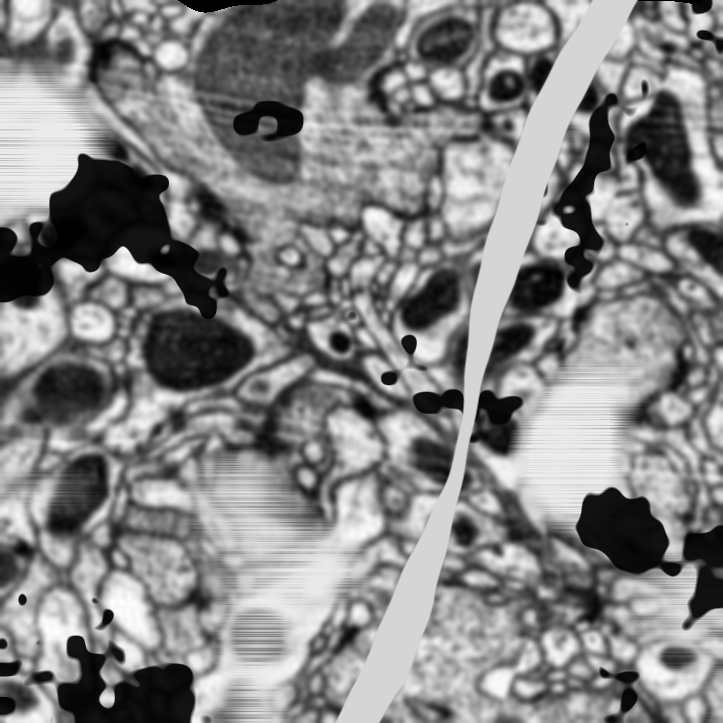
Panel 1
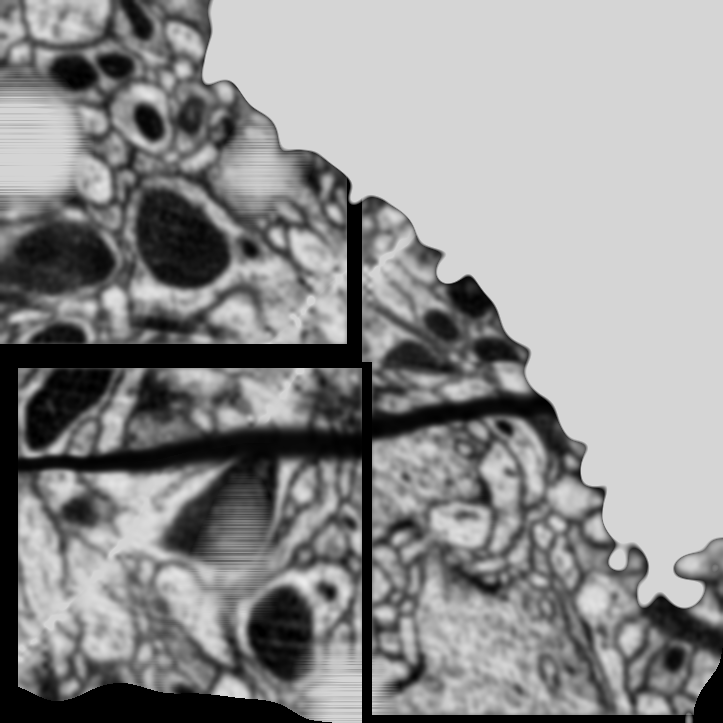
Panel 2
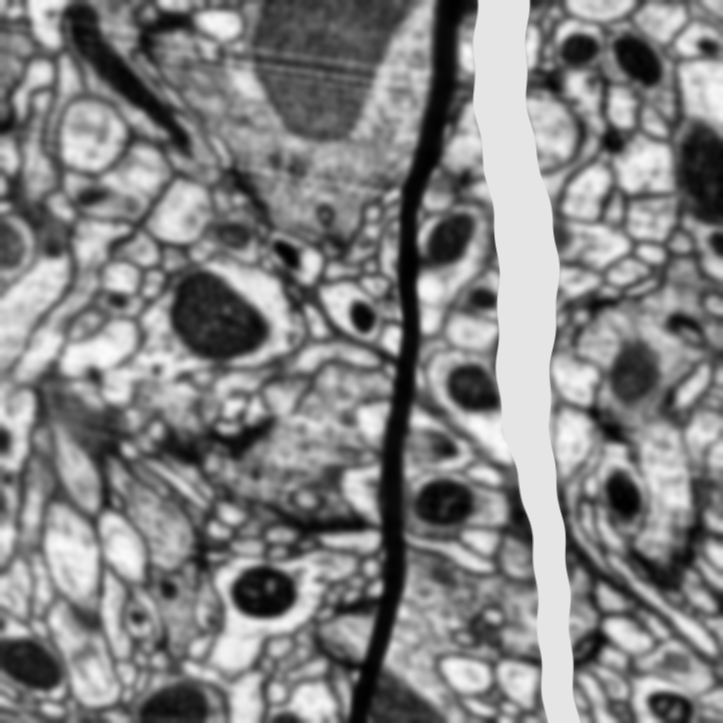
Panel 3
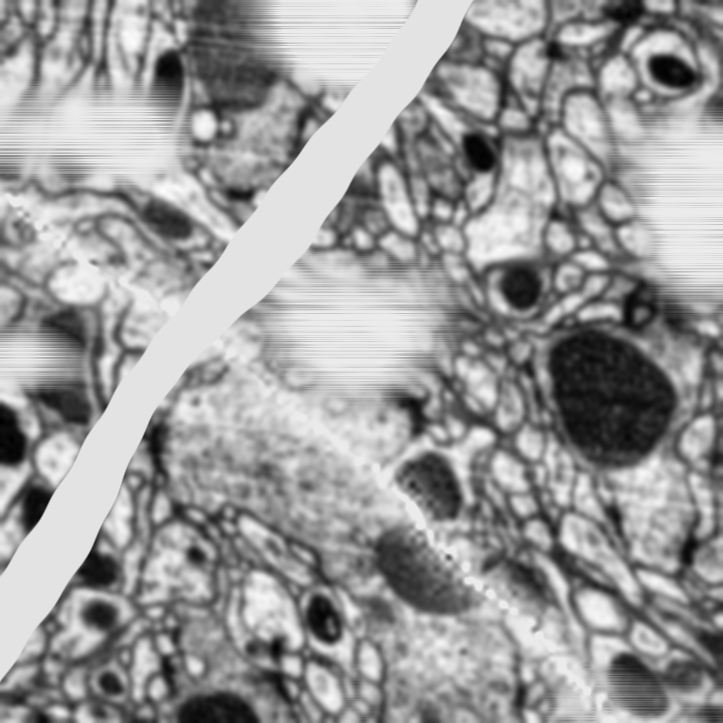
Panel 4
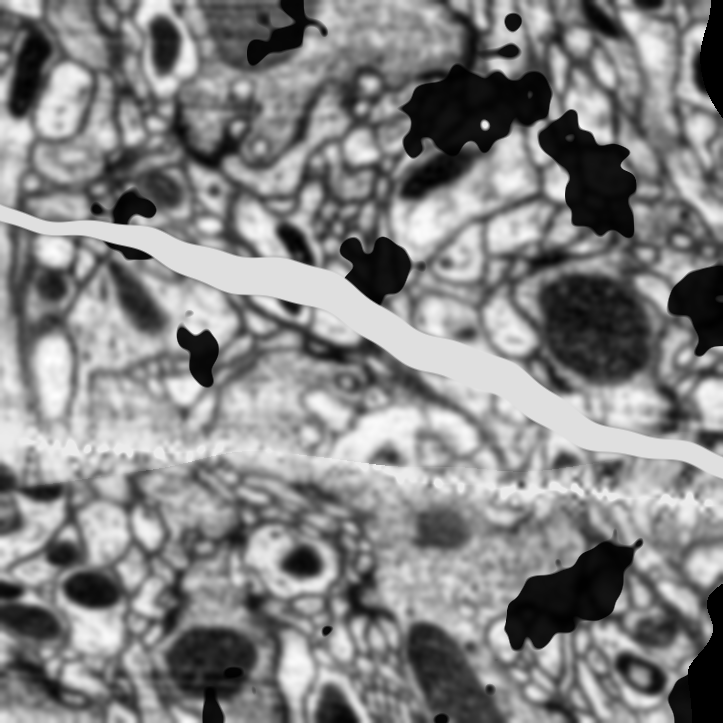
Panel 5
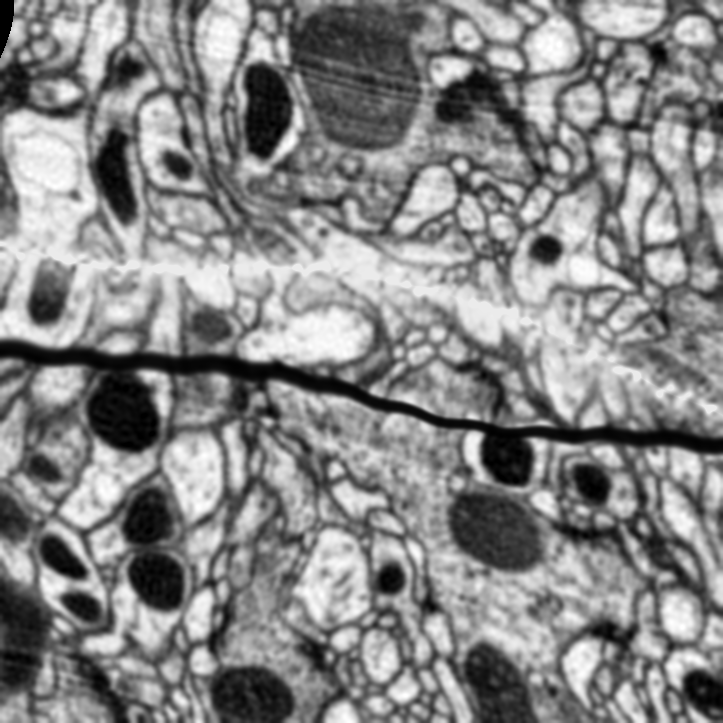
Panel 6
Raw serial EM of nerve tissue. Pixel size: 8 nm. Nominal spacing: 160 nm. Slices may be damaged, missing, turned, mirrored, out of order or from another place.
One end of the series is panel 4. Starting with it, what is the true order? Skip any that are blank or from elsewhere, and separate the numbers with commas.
4, 6, 5, 3, 1, 2

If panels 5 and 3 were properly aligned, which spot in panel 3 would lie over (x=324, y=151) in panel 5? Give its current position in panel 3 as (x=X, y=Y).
(x=372, y=223)

